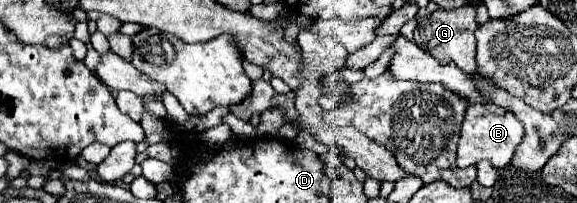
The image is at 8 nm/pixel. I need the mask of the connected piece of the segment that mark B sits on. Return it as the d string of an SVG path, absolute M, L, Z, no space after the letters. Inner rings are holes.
M491 103L469 105L465 119L463 119L463 127L461 127L459 149L457 149L457 165L469 167L469 165L479 163L481 159L489 159L493 165L497 165L497 169L505 167L511 161L511 157L513 157L517 145L521 143L523 135L525 135L525 129L523 129L521 121L511 111L497 113L497 109Z

